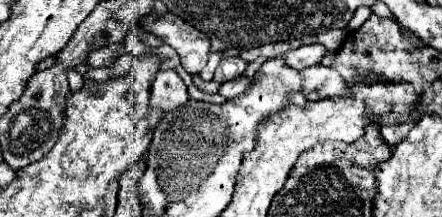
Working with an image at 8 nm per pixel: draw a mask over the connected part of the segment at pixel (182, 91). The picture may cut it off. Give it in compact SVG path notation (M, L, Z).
M159 71L149 91L149 107L171 111L189 99L187 87L175 71Z

